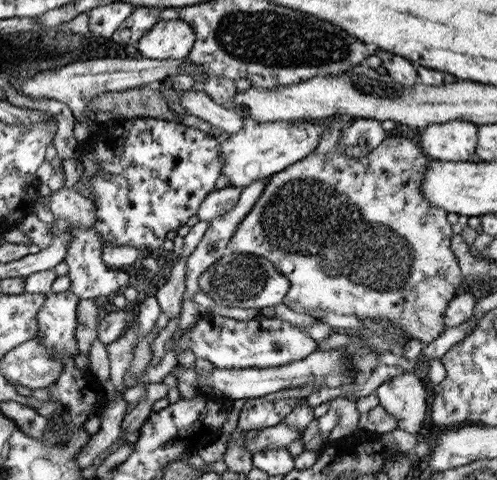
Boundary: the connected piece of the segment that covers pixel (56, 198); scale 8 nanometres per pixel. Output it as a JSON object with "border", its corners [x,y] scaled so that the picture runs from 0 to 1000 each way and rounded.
{"border":[[[125,385],[101,400],[99,435],[105,450],[125,454],[153,473],[173,477],[193,460],[189,421],[163,408],[147,390]]]}

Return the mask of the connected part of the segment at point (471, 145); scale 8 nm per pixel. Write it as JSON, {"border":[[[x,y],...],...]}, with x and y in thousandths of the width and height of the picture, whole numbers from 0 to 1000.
{"border":[[[915,250],[853,263],[843,281],[851,321],[863,331],[936,338],[954,317],[960,265]]]}

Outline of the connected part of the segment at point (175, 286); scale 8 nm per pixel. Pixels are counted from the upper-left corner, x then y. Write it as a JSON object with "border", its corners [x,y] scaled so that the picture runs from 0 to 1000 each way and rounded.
{"border":[[[372,535],[348,548],[340,563],[340,575],[330,590],[316,600],[310,619],[322,638],[322,648],[342,665],[360,658],[362,638],[366,635],[366,613],[372,604]]]}

